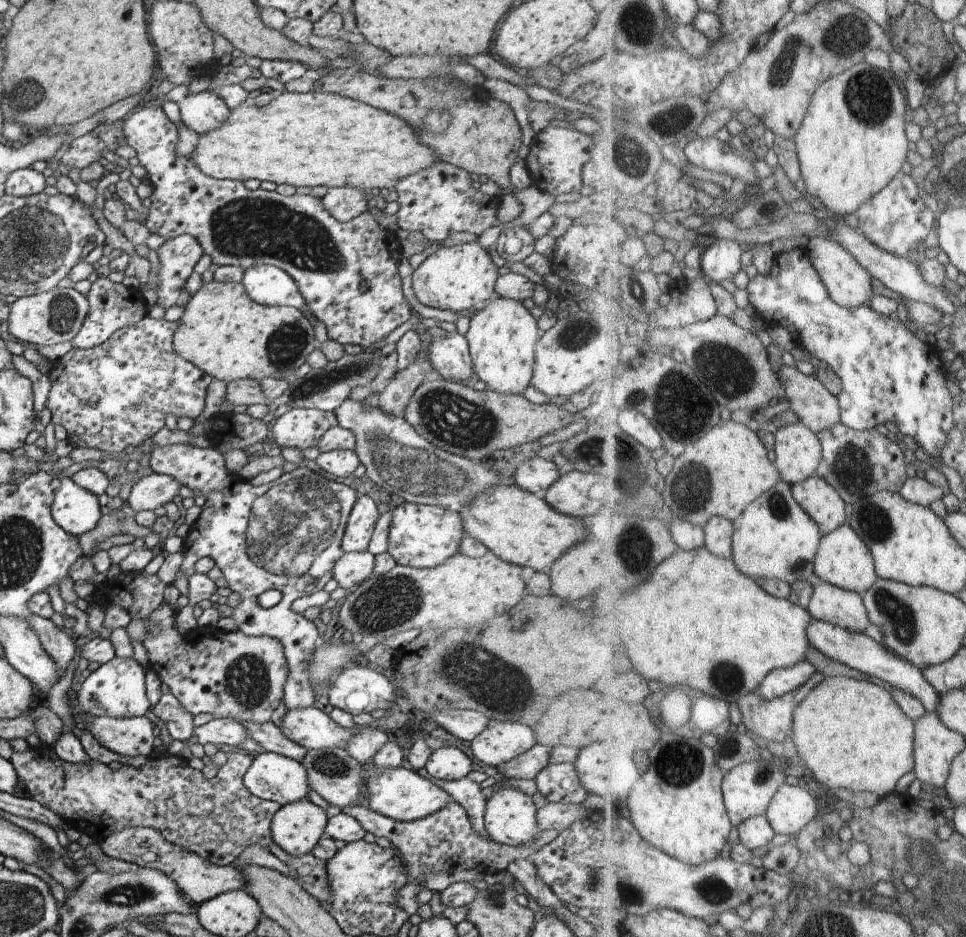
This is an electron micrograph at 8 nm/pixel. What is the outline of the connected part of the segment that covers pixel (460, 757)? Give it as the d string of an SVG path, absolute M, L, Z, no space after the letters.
M440 747L428 757L426 770L434 778L460 780L471 771L470 758L457 747Z

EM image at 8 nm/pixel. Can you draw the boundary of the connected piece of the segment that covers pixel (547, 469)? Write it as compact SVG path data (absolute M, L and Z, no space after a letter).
M536 456L520 463L512 478L514 484L522 490L544 499L546 489L558 480L560 475L553 460Z

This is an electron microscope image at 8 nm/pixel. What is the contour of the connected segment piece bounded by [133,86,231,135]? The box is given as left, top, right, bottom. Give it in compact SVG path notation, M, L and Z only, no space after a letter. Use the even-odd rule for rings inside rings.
M177 86L164 95L156 99L147 98L133 110L161 108L165 101L174 102L180 109L183 124L199 135L221 127L231 113L224 99L210 91L189 94L188 87Z

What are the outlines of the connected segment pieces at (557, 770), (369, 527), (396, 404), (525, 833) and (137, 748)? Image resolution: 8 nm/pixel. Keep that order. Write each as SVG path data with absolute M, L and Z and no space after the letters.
M550 762L534 779L538 792L549 802L580 805L587 795L573 763Z
M360 495L354 503L343 534L341 547L344 553L368 550L378 517L378 507L374 500L368 495Z
M434 339L425 342L427 348L424 350L420 346L420 350L417 351L412 362L403 371L398 370L380 389L381 394L377 396L378 407L385 413L402 416L403 410L416 388L425 379L435 375L435 369L430 358L430 346L433 342Z
M507 785L487 798L484 820L492 840L509 847L531 843L540 832L532 797Z
M146 715L123 719L96 717L93 718L93 722L90 723L90 726L86 726L102 746L109 748L117 755L124 754L126 756L138 756L138 754L142 754L142 756L147 757L149 757L149 754L155 748L154 732L152 731L153 727L152 722Z

